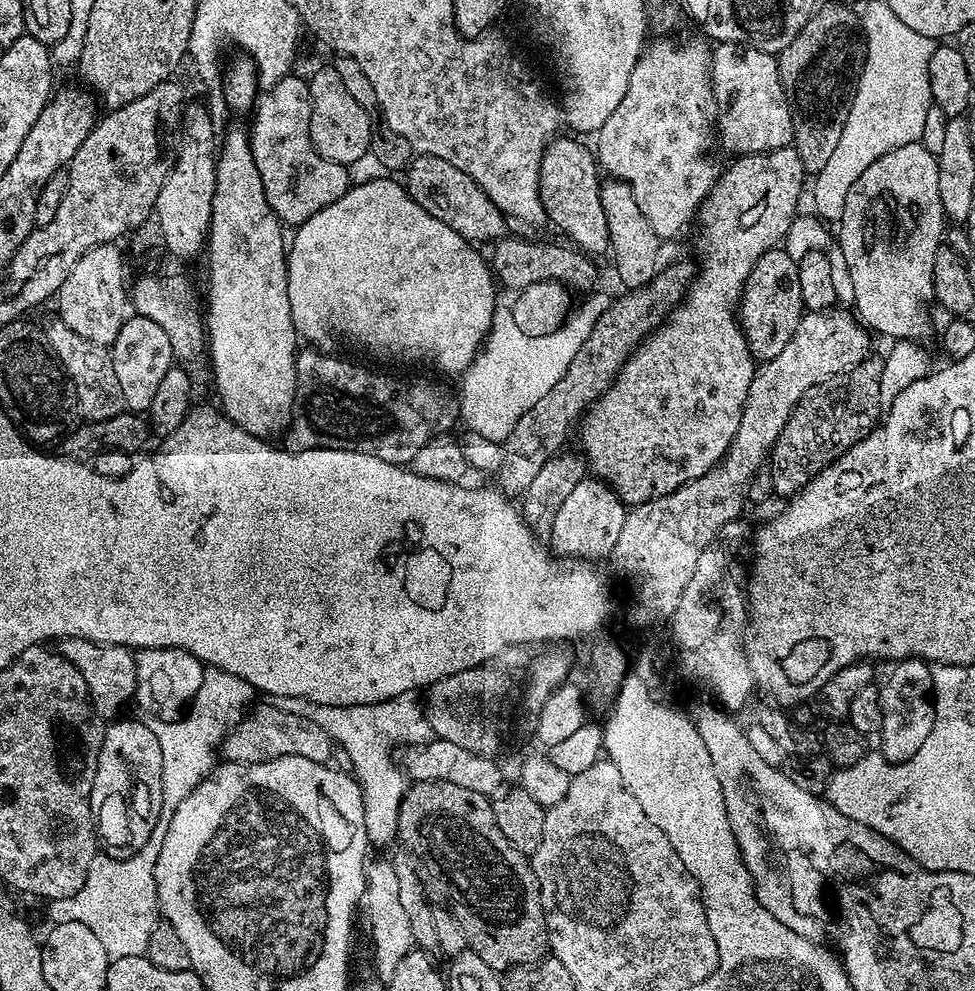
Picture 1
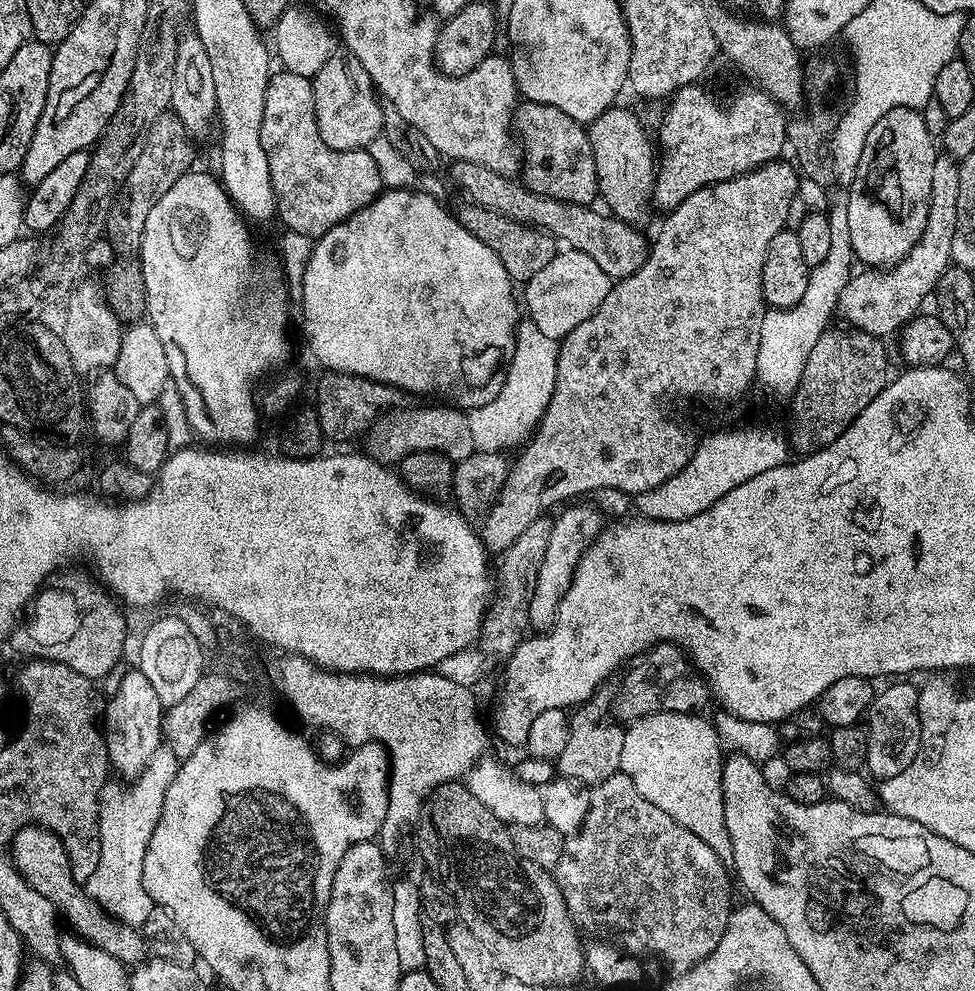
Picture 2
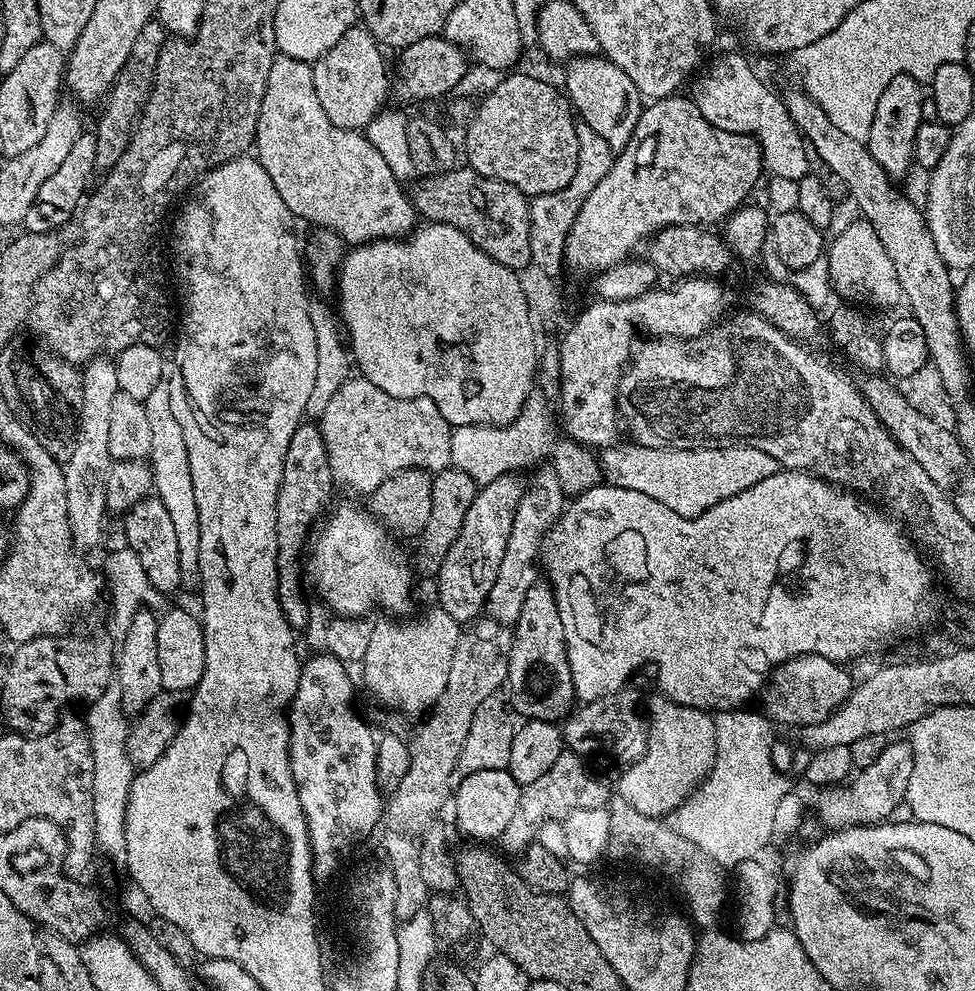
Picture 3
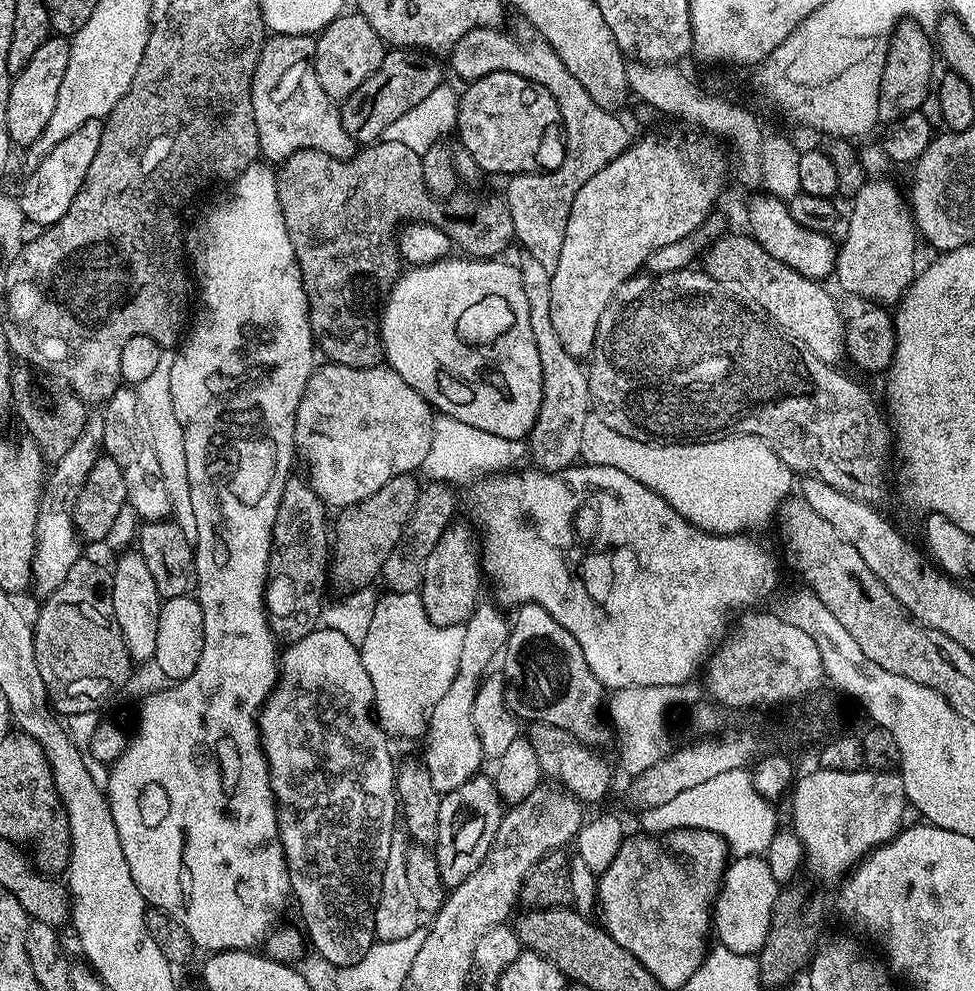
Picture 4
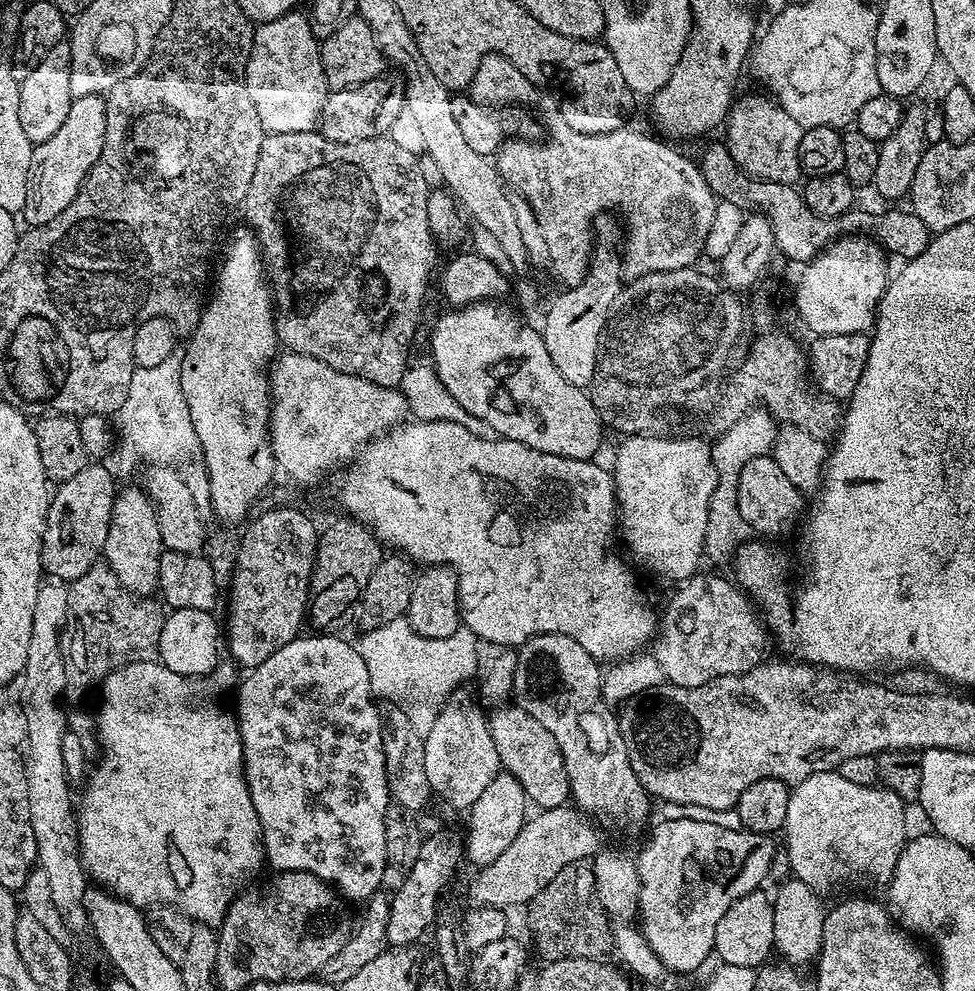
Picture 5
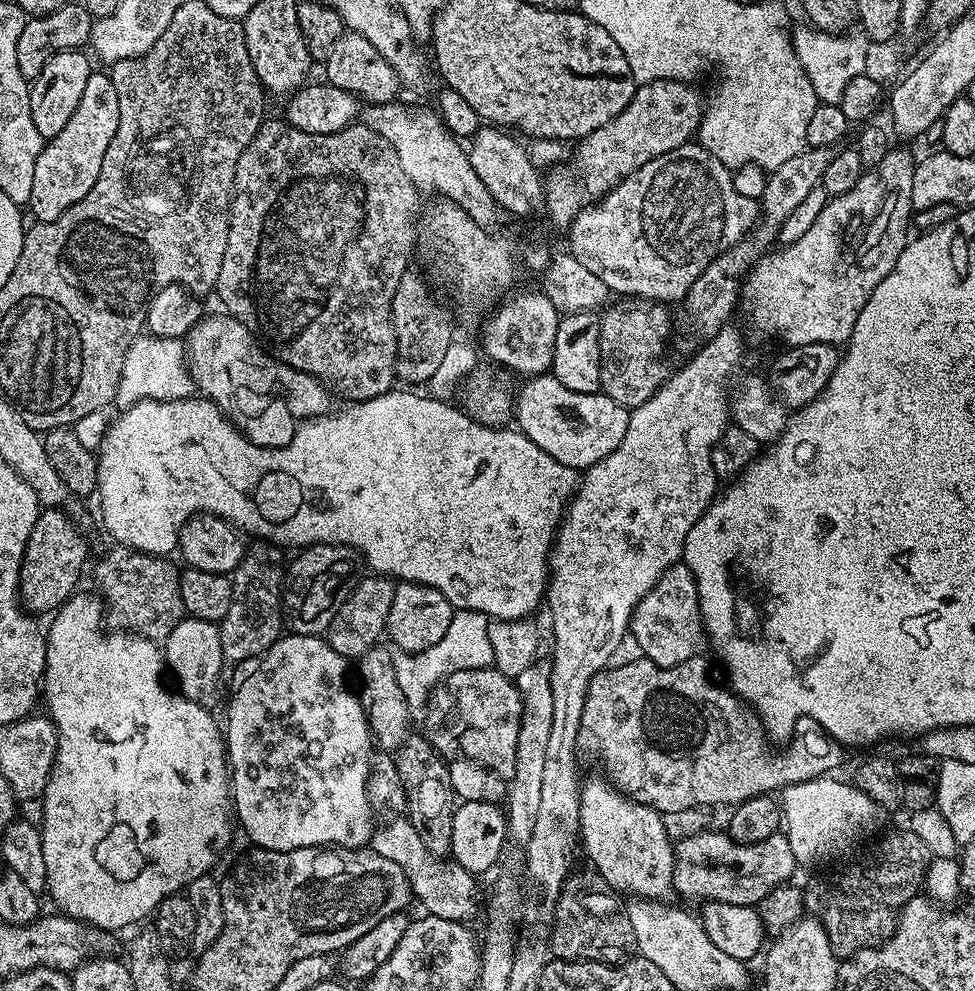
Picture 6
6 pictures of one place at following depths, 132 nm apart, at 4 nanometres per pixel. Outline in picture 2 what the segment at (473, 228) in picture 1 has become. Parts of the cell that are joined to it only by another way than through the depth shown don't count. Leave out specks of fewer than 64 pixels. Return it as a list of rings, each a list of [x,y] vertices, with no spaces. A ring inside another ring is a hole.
[[[457,160],[451,167],[453,182],[468,195],[471,203],[494,210],[520,224],[527,224],[537,232],[546,232],[561,245],[588,254],[613,281],[634,274],[648,259],[650,240],[640,233],[643,231],[639,227],[617,220],[611,214],[599,216],[592,206],[567,204],[549,196],[539,196],[519,179],[499,176],[494,170],[486,170],[486,166],[478,166],[474,162]]]

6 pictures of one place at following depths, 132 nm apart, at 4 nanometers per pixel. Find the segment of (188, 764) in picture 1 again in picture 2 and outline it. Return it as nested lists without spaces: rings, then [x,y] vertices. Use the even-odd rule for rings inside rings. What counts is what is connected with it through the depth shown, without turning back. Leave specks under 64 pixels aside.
[[[162,746],[151,755],[150,762],[140,771],[140,775],[133,779],[132,786],[120,790],[115,782],[109,782],[100,792],[101,855],[97,869],[91,874],[84,889],[108,915],[128,927],[143,927],[146,918],[150,916],[150,910],[156,906],[142,882],[142,864],[145,861],[150,835],[157,828],[158,819],[161,817],[166,790],[170,790],[170,782],[177,767],[176,756],[169,748]]]

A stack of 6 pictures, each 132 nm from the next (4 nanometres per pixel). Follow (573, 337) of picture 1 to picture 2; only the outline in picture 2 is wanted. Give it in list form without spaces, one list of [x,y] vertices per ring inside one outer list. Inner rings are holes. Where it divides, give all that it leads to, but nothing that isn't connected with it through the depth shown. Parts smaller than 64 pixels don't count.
[[[520,322],[516,326],[516,348],[512,352],[512,360],[508,364],[508,372],[502,382],[502,390],[486,406],[478,406],[467,413],[470,422],[470,438],[474,440],[477,452],[503,453],[504,448],[523,445],[536,431],[542,414],[550,402],[550,394],[554,394],[554,382],[558,374],[559,343],[542,334],[531,322]]]

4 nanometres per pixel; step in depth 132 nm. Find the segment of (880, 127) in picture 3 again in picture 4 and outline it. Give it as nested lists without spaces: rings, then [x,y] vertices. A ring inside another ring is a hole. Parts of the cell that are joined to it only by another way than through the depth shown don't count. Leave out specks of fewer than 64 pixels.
[[[901,22],[896,25],[895,32],[892,33],[892,41],[888,43],[888,53],[886,54],[886,66],[882,70],[882,82],[880,83],[880,89],[878,90],[878,121],[881,125],[887,126],[889,124],[892,124],[895,120],[901,120],[902,118],[906,118],[906,114],[910,114],[911,112],[919,112],[921,109],[923,109],[925,106],[924,99],[929,99],[930,96],[930,89],[933,87],[934,84],[934,76],[932,80],[932,52],[934,56],[934,44],[931,39],[928,40],[926,37],[925,29],[921,28],[919,24],[915,22]]]

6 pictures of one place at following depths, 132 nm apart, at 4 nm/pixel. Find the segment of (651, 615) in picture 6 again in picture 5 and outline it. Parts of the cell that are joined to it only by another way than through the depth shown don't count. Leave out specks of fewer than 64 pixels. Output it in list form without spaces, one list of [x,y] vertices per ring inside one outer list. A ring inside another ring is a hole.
[[[700,570],[688,580],[679,581],[677,588],[680,589],[669,598],[668,609],[664,616],[662,612],[654,637],[654,655],[667,683],[687,688],[702,686],[714,678],[749,672],[765,659],[764,647],[770,644],[769,633],[751,599],[729,577],[728,580],[724,576]]]

